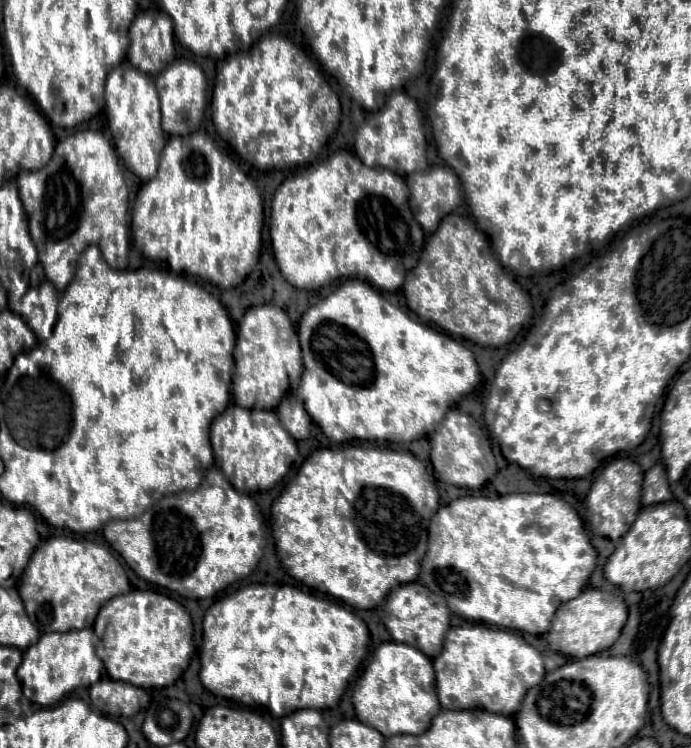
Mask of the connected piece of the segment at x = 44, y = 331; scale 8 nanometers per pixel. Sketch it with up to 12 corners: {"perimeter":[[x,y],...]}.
{"perimeter":[[50,282],[21,296],[17,312],[39,340],[57,321],[57,290]]}

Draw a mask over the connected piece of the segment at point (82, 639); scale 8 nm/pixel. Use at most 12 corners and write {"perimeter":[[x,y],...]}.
{"perimeter":[[91,628],[23,652],[22,693],[53,706],[101,678]]}

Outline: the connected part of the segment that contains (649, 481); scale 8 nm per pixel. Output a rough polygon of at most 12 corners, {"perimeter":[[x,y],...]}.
{"perimeter":[[657,462],[645,472],[641,504],[671,500],[667,472]]}

